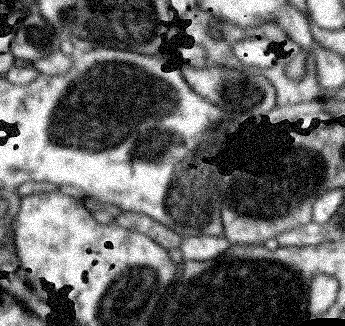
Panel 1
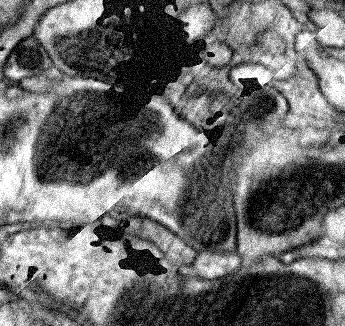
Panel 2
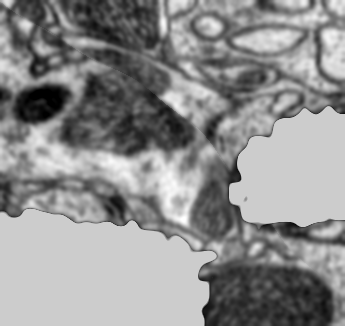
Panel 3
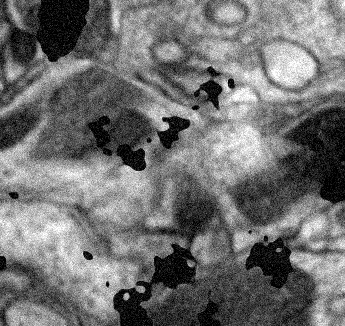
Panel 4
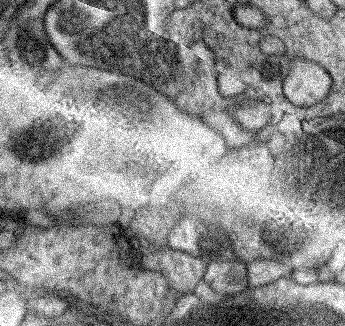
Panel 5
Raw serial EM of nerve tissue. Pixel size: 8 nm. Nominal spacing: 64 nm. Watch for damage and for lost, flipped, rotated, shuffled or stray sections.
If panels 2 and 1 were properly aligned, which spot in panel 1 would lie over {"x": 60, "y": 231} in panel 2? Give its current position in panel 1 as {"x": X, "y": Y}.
{"x": 72, "y": 197}

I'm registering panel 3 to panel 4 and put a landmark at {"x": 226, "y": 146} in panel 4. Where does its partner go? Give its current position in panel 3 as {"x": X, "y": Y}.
{"x": 231, "y": 122}

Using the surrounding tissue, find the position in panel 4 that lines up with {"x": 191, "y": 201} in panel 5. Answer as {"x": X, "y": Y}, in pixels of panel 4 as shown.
{"x": 165, "y": 174}

